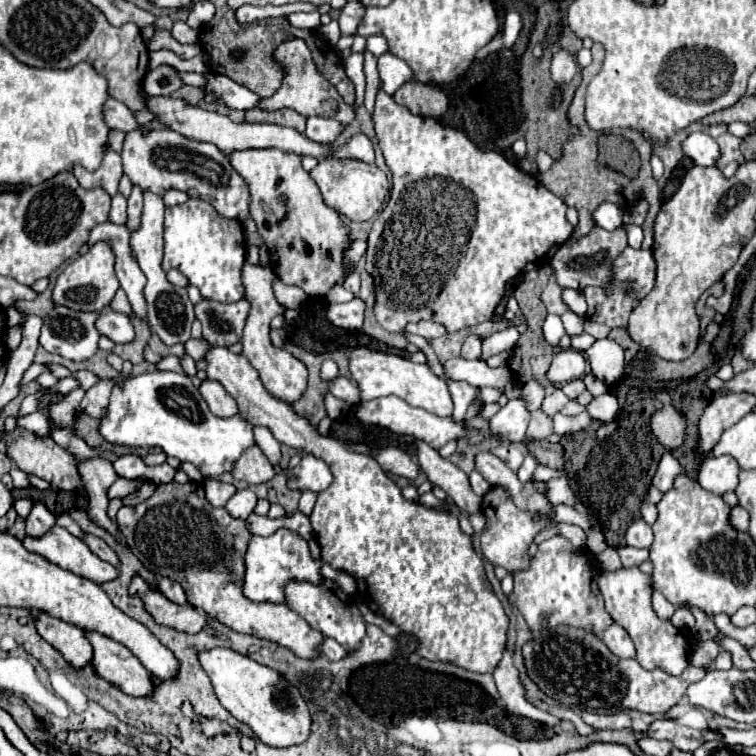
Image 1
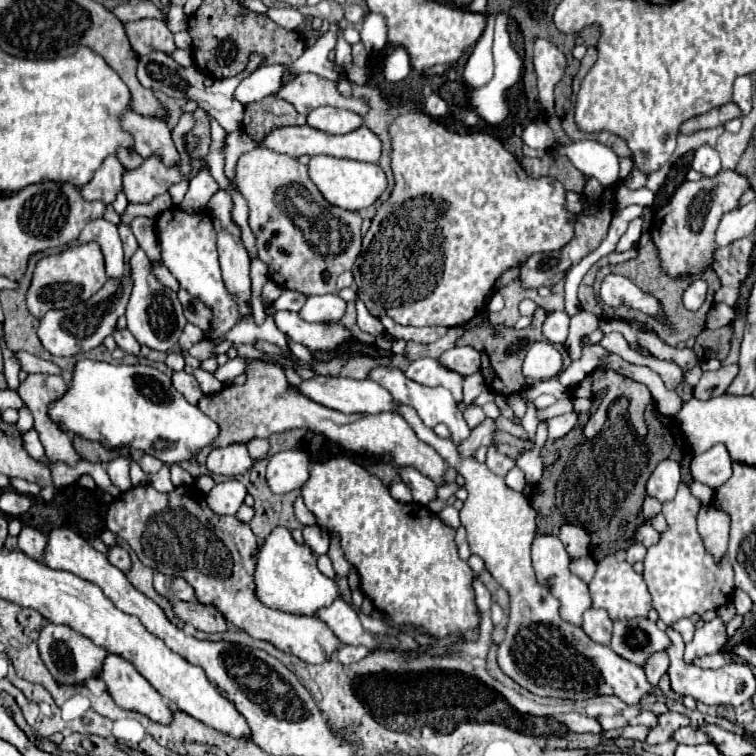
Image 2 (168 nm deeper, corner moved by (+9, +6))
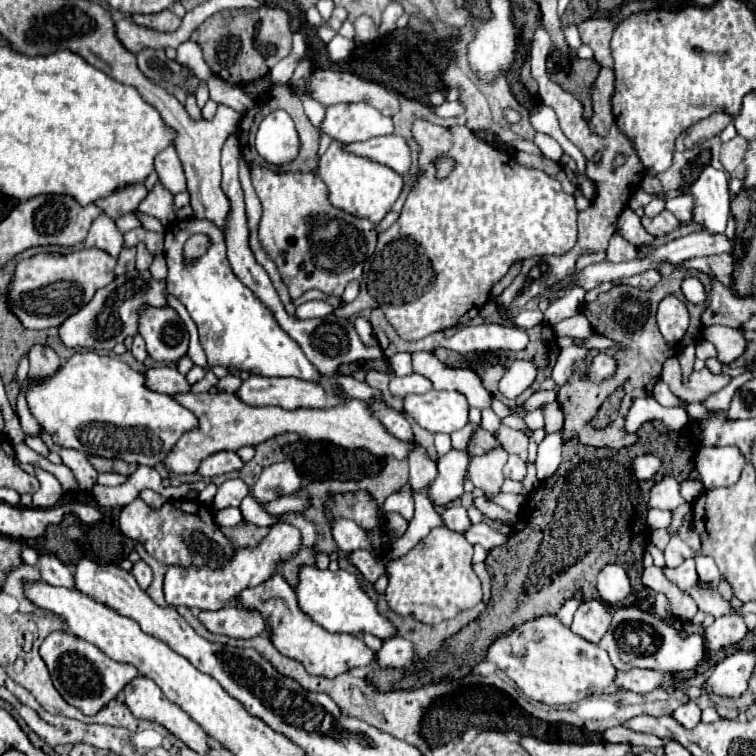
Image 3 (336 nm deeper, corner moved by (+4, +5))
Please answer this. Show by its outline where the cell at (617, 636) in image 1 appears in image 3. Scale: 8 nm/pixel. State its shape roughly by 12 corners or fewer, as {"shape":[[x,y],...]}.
{"shape":[[587,600],[575,612],[571,630],[599,644],[611,612],[601,600]]}

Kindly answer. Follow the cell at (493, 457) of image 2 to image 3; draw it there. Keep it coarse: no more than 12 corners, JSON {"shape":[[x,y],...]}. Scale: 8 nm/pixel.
{"shape":[[511,454],[503,474],[511,480],[523,480],[527,466]]}

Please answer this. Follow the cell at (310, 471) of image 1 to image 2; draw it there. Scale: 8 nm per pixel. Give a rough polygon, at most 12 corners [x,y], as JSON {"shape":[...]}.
{"shape":[[302,451],[276,453],[266,467],[272,493],[288,493],[310,477]]}

